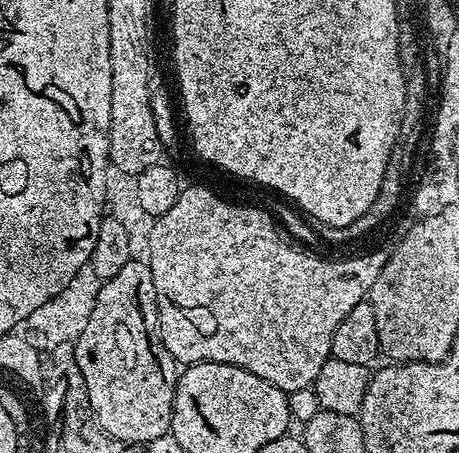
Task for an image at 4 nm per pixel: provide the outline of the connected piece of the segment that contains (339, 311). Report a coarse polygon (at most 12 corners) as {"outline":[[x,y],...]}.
{"outline":[[202,184],[157,217],[179,365],[295,394],[387,253],[329,260]]}

